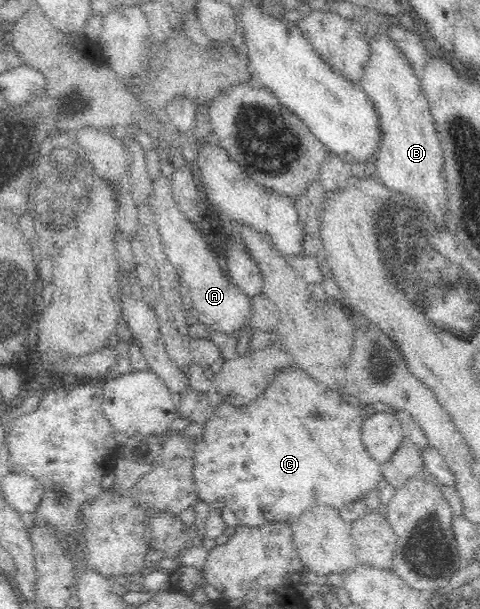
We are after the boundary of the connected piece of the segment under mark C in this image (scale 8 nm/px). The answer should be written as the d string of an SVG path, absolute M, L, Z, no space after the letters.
M292 366L277 370L277 373L265 389L265 393L262 393L257 401L252 403L252 405L248 405L248 407L237 409L226 403L215 403L212 416L203 425L204 431L202 431L202 437L194 441L192 476L196 490L198 490L198 501L212 505L222 504L228 508L228 511L235 513L240 525L259 528L264 524L270 525L276 522L296 521L310 505L336 505L336 509L340 509L342 505L360 499L374 485L383 481L381 465L370 459L370 455L366 453L366 449L364 449L364 445L360 441L360 429L362 429L363 425L360 412L356 407L344 403L338 392L329 390L322 384L316 383L306 373L303 373L298 368L294 369Z

